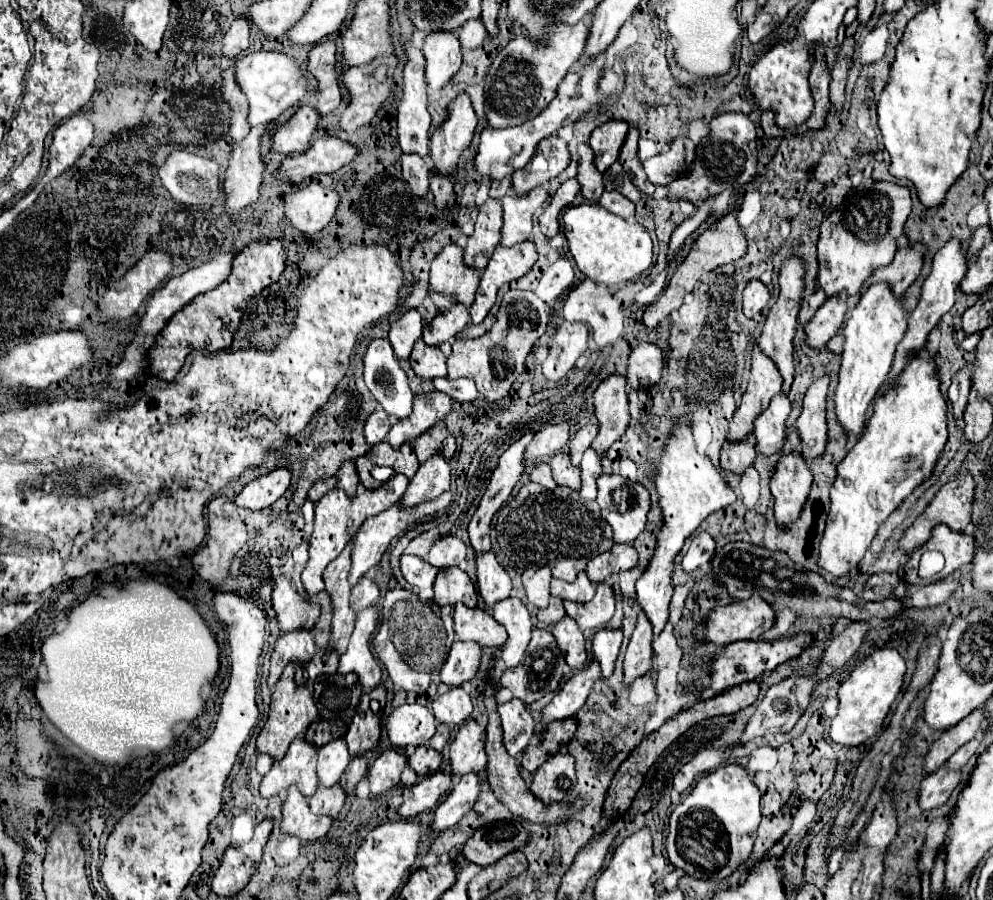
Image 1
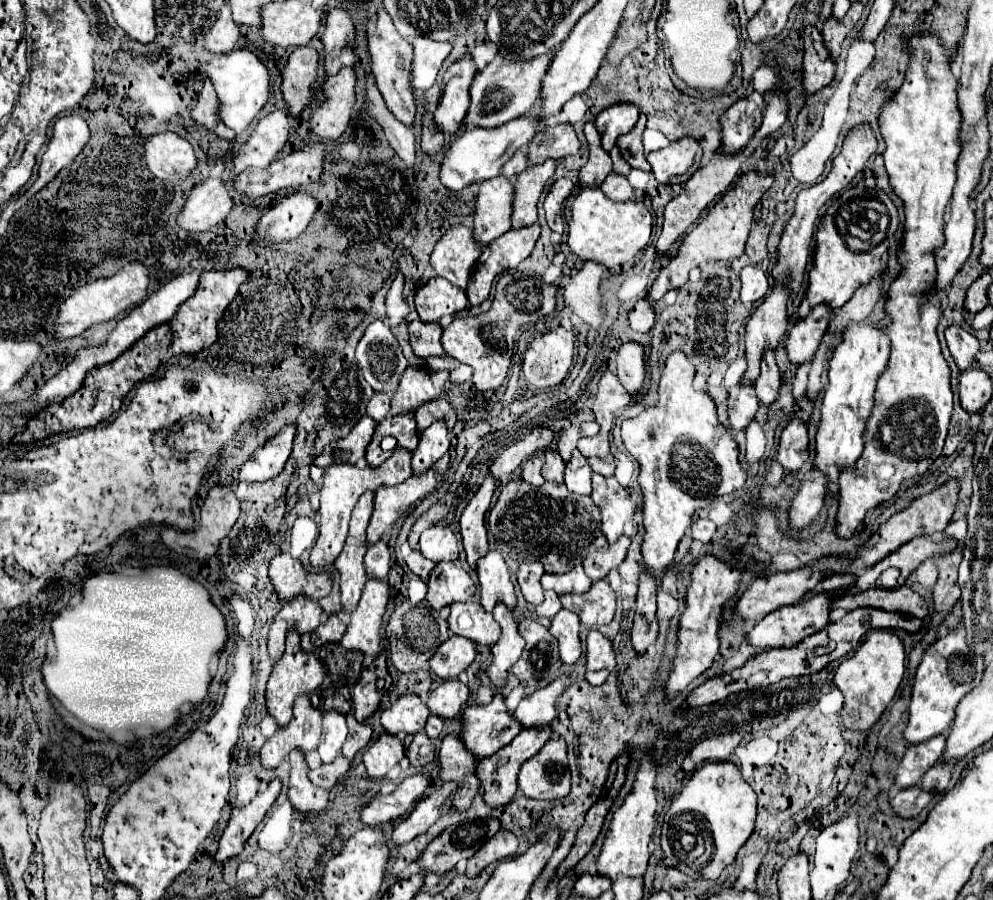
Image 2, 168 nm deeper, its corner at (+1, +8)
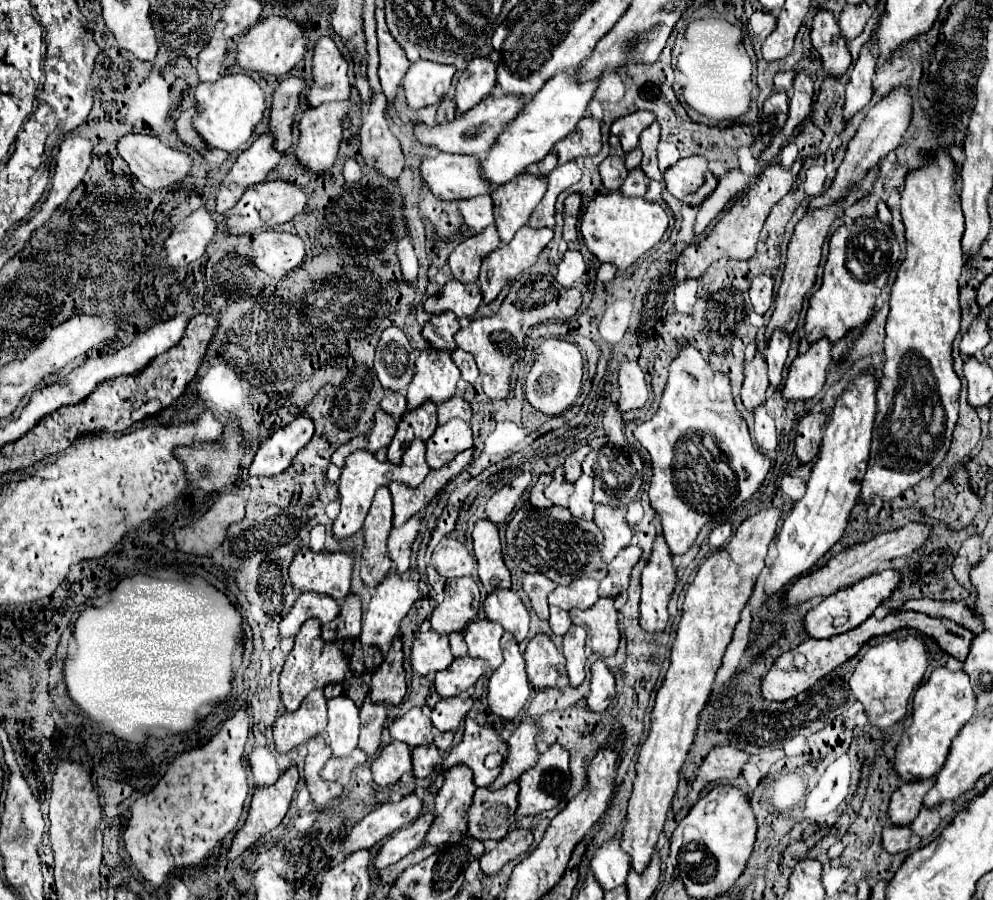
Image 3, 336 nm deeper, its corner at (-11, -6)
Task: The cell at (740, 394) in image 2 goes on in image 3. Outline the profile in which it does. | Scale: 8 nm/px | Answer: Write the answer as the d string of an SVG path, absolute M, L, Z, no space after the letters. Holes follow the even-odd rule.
M757 352L751 364L745 364L745 382L741 388L743 406L749 412L755 412L757 406L765 404L769 380L767 380L767 364L765 358Z

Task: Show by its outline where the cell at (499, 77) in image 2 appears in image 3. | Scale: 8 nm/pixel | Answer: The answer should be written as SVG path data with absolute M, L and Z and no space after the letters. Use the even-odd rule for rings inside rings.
M489 94L481 100L481 104L467 110L463 116L457 114L457 118L453 122L433 124L433 126L427 126L423 122L415 124L415 138L421 144L439 148L441 152L475 154L475 156L483 158L491 150L491 144L495 144L495 136L499 132L503 132L503 124L509 124L513 116L519 116L519 108L523 108L523 104L527 100L529 100L527 96L495 96L495 94Z

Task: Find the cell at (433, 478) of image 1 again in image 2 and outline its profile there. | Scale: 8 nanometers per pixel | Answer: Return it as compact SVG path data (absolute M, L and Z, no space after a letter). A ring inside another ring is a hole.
M437 420L429 428L425 428L419 434L419 446L413 452L411 460L413 472L421 474L423 470L429 470L443 454L449 452L449 444L451 444L451 434L443 420Z

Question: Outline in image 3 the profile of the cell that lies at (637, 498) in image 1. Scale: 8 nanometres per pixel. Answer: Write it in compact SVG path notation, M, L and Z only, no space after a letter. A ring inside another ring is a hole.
M607 504L595 506L595 524L601 528L605 536L605 548L603 548L603 560L609 564L623 548L631 544L633 528L625 520L627 508L611 508Z

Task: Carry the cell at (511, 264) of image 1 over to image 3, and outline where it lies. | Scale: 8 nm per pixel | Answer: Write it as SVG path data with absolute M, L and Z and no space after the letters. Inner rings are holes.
M523 226L517 234L515 234L515 240L511 240L509 244L505 246L499 246L497 250L493 250L485 260L483 260L483 266L481 266L481 276L479 276L479 282L481 282L481 292L483 292L483 302L485 304L491 304L499 292L503 290L503 286L517 278L521 272L525 272L527 268L531 268L535 262L537 262L537 256L539 252L551 242L553 238L553 230L551 228L539 228L539 230L533 230L529 226Z

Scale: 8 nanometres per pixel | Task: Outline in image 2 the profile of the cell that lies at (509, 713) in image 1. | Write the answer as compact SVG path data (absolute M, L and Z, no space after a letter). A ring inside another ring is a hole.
M499 692L487 706L465 706L461 726L461 742L477 760L495 754L495 750L507 746L521 732L519 724L511 722Z

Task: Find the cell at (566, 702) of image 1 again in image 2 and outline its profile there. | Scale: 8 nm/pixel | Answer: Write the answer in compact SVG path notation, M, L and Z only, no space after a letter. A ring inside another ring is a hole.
M569 676L553 680L549 686L535 690L531 696L523 698L511 716L523 728L545 728L555 718L555 700L569 684Z

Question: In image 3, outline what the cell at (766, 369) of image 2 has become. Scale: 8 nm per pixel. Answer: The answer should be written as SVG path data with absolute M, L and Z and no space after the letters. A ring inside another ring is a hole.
M773 332L767 344L767 352L765 352L765 360L769 366L769 382L773 388L777 388L783 380L783 366L787 360L787 350L789 350L789 336L783 332Z

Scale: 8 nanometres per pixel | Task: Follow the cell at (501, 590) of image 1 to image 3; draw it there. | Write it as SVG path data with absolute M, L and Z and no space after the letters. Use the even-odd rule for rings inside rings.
M497 588L491 592L483 604L489 620L501 624L505 630L513 632L517 642L523 642L529 634L529 610L521 602L519 594L511 588Z

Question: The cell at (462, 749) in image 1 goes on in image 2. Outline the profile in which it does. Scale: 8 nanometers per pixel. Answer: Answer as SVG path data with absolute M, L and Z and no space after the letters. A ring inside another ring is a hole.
M447 734L439 748L439 780L455 782L457 792L453 796L453 808L463 812L471 806L475 794L479 792L479 780L475 778L477 760L467 754L463 742L459 742L459 734Z

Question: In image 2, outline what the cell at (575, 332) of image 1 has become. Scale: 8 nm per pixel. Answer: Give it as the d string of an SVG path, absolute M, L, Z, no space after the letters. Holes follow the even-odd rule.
M565 328L549 330L531 340L521 366L525 380L541 390L559 386L573 364L573 350L575 334Z

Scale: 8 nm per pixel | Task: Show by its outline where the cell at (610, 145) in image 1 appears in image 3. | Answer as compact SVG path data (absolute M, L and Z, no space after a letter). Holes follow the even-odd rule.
M645 110L643 112L633 112L633 114L627 114L627 116L621 116L613 122L611 124L611 134L615 134L621 140L623 152L629 154L637 146L641 132L647 126L651 126L653 122L655 122L653 112L645 112Z

